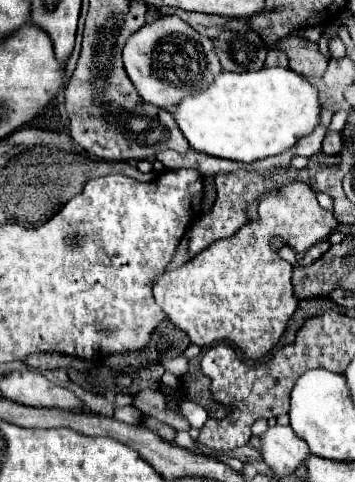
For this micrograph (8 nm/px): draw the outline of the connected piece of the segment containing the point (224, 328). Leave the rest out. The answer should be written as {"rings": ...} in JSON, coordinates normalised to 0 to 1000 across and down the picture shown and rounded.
{"rings":[[[837,373],[803,386],[786,386],[763,402],[752,402],[730,419],[724,440],[730,440],[730,452],[679,469],[668,485],[600,502],[589,515],[561,523],[510,556],[459,568],[442,581],[442,598],[431,593],[431,614],[448,639],[465,647],[465,656],[482,664],[482,672],[515,685],[544,714],[589,718],[606,705],[639,705],[639,710],[656,710],[668,722],[679,722],[690,739],[713,747],[741,747],[786,710],[792,693],[808,680],[814,660],[825,656],[842,631],[820,589],[825,556],[808,552],[808,544],[792,539],[780,523],[769,523],[763,498],[780,490],[814,510],[882,510],[899,498],[921,494],[938,477],[949,477],[955,461],[938,436],[904,432],[882,394],[859,378],[837,378]]]}

